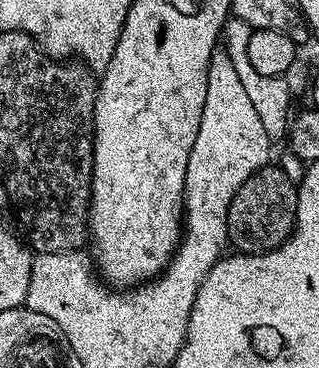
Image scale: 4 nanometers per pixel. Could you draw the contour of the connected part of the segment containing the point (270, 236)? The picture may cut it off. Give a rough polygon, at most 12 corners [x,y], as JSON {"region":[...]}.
{"region":[[257,169],[228,206],[238,253],[262,254],[296,226],[298,185]]}

